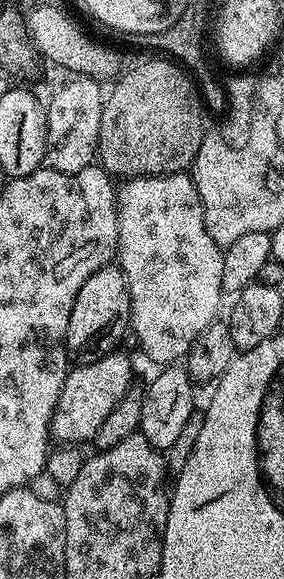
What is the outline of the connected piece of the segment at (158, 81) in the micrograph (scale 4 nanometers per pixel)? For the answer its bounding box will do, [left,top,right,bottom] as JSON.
[97,57,208,181]

